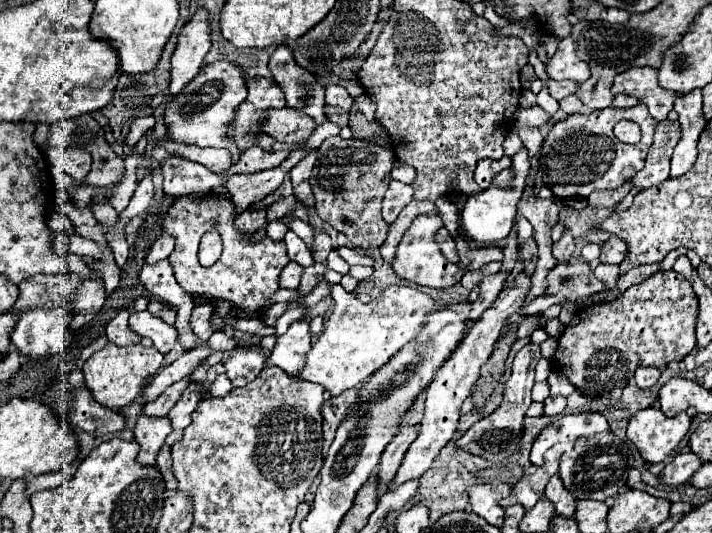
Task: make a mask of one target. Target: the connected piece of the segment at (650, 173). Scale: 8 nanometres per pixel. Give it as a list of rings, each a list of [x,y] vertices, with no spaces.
[[[667,119],[655,127],[655,137],[647,153],[647,163],[631,179],[633,187],[647,189],[647,187],[659,185],[663,179],[669,177],[669,161],[671,161],[673,147],[677,145],[677,133],[679,133],[679,121]]]

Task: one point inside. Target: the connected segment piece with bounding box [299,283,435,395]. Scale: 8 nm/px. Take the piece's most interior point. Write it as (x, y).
(358, 338)

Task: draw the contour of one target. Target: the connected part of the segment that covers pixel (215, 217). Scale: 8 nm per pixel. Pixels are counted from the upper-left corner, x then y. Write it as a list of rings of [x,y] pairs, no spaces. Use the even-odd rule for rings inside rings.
[[[215,193],[205,195],[181,195],[175,197],[173,205],[163,217],[163,233],[175,237],[175,249],[169,255],[169,263],[175,271],[177,283],[193,297],[201,297],[205,301],[227,301],[237,313],[265,315],[271,307],[269,299],[279,289],[279,273],[289,263],[285,243],[273,241],[271,237],[263,237],[261,241],[253,241],[255,235],[243,233],[235,227],[235,205],[231,199],[223,199]],[[217,229],[223,239],[223,255],[211,267],[203,267],[197,259],[197,241],[201,233]]]

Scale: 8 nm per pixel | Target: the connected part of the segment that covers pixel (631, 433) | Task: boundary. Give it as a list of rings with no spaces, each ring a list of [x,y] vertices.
[[[643,409],[635,413],[627,425],[627,439],[635,443],[643,461],[661,463],[673,453],[679,441],[687,435],[691,417],[683,411],[675,417],[667,417],[661,409]]]

